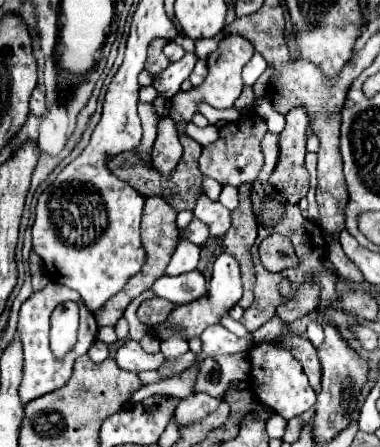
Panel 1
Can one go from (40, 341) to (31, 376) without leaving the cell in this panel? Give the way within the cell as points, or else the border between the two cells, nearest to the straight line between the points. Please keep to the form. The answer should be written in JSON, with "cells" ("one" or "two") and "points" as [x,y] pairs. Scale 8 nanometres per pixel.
{"cells":"one","points":[[30,358]]}

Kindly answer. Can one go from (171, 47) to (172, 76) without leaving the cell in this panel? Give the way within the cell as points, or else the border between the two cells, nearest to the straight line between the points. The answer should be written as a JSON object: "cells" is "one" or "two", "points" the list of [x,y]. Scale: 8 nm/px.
{"cells":"two","points":[[171,63],[180,61],[187,53]]}

